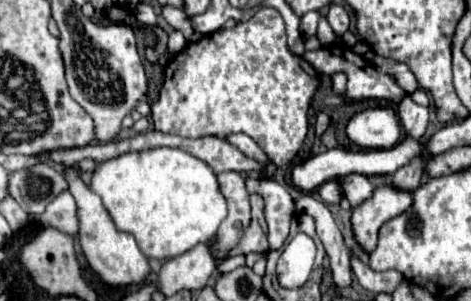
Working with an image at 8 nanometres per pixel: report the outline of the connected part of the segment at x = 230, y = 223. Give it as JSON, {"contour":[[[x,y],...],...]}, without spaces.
{"contour":[[[228,171],[218,175],[220,193],[226,199],[228,205],[228,217],[222,221],[216,233],[216,243],[210,245],[210,253],[220,265],[230,257],[230,251],[238,245],[242,233],[250,225],[250,195],[244,185],[244,177],[240,173]]]}

